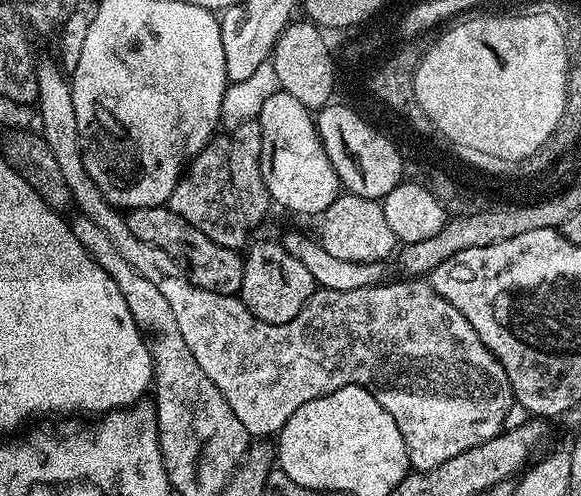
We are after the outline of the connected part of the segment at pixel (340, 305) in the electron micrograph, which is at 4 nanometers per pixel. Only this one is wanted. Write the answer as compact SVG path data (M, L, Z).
M39 59L37 61L36 71L38 73L38 89L41 91L41 111L36 116L39 121L42 121L40 134L44 138L44 142L48 142L48 150L52 150L56 163L60 166L61 172L64 173L64 182L68 182L68 190L70 191L73 207L75 209L78 207L77 211L81 215L88 217L92 222L96 222L96 226L100 226L100 230L104 230L104 234L108 234L108 238L112 238L118 253L139 274L144 278L148 278L148 282L153 282L156 290L160 290L160 294L164 294L164 299L170 304L172 311L174 311L176 322L180 325L180 334L184 334L184 342L188 342L188 350L192 350L192 355L195 356L196 362L200 362L200 367L204 369L204 374L208 374L208 378L212 378L212 382L216 382L220 394L224 394L224 402L228 402L228 406L232 406L233 412L236 413L236 418L240 418L240 423L244 425L244 430L248 430L251 437L273 437L282 431L282 428L288 422L288 418L292 418L292 414L296 410L300 410L300 406L304 406L304 402L312 402L312 398L320 398L324 394L330 394L332 390L340 390L349 384L355 384L364 390L368 390L372 394L372 398L376 398L376 402L380 402L380 406L384 406L384 410L388 410L388 414L392 414L392 418L396 418L396 426L400 426L400 434L404 434L404 446L408 450L411 469L415 472L432 470L436 466L440 466L440 462L448 462L448 458L456 458L456 454L464 454L464 450L472 450L472 446L480 446L480 442L488 442L488 438L492 438L497 432L503 431L502 423L505 415L508 412L508 408L515 401L508 382L508 376L504 374L504 368L500 366L497 358L484 346L484 342L480 342L480 338L476 334L476 330L472 330L468 318L464 318L464 314L460 314L460 310L456 310L456 306L452 306L447 300L440 298L425 279L398 278L395 284L383 282L381 284L373 284L367 288L361 288L360 290L318 288L310 295L309 302L303 306L300 314L296 314L296 318L292 318L292 322L284 322L283 324L269 324L260 318L256 318L247 310L245 304L242 303L238 296L212 294L208 290L200 290L197 286L191 284L190 279L186 277L186 273L182 271L182 268L173 258L168 254L164 254L164 250L156 250L156 246L148 246L148 242L140 242L140 238L136 238L136 234L132 234L132 230L128 230L123 213L119 209L113 208L104 198L104 194L100 194L100 188L96 186L96 182L92 182L92 178L88 178L88 170L84 167L82 147L80 146L80 130L76 126L76 110L72 106L70 80L67 73L55 61L54 64L50 60Z

